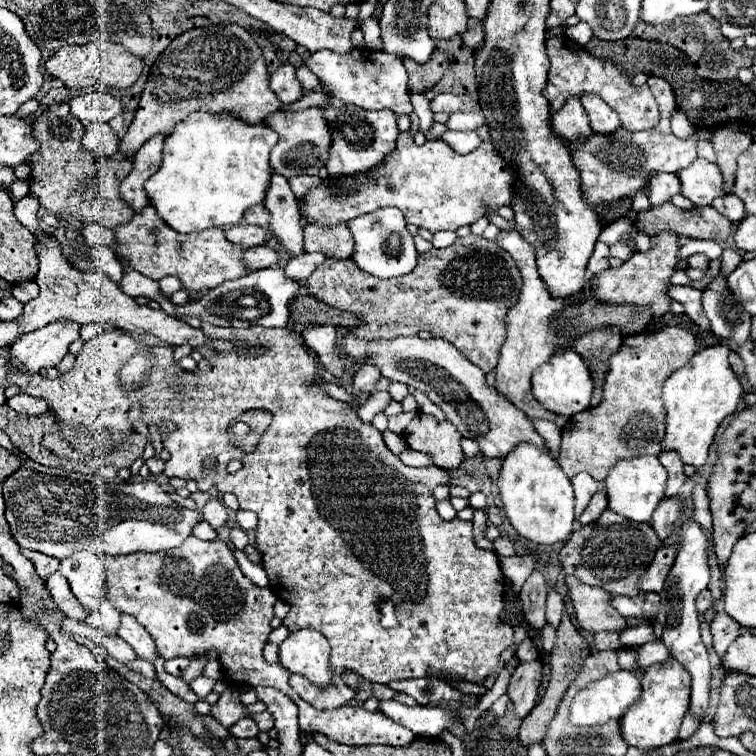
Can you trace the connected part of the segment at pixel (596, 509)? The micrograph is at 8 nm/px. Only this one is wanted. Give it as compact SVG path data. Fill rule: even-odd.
M598 490L598 492L592 496L590 504L586 506L586 510L578 516L578 522L580 522L580 524L596 522L598 516L606 510L606 506L608 506L608 502L606 502L606 492L604 492L604 490Z

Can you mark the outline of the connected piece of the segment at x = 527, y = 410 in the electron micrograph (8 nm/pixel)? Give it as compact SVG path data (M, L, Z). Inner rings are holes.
M502 230L496 236L496 244L500 244L500 248L504 248L516 260L516 266L518 266L520 276L522 276L522 288L520 288L518 302L508 310L506 320L504 320L506 322L506 340L502 344L498 366L496 366L496 390L506 400L512 400L512 404L518 410L522 410L528 418L542 418L542 420L554 422L556 414L540 408L540 404L532 396L530 378L532 378L534 370L540 364L544 364L544 362L550 360L552 354L568 348L570 332L564 330L564 328L560 328L558 316L564 312L566 306L580 304L586 294L582 290L582 292L578 292L574 296L568 296L568 298L556 298L556 296L552 296L548 292L548 286L544 284L544 280L538 274L534 248L516 230Z

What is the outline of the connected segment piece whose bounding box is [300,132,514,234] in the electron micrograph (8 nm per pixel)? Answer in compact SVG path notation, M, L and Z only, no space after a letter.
M402 132L396 140L396 148L392 154L388 154L380 164L366 172L358 172L354 176L326 176L322 184L310 188L306 196L300 202L300 214L304 216L304 222L318 224L318 226L338 226L344 224L356 216L374 212L378 208L394 206L400 208L404 214L404 220L408 224L414 224L418 228L426 228L432 234L438 230L458 230L460 226L468 226L484 216L484 208L490 206L492 210L498 210L500 206L510 206L514 192L514 176L510 164L498 156L498 152L492 148L490 142L482 142L476 150L470 154L458 154L454 152L446 142L434 140L424 142L422 146L416 146L410 132Z

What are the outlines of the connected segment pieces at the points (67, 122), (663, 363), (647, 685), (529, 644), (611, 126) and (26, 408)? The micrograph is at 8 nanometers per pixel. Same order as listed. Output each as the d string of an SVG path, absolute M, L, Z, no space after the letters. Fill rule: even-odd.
M52 104L32 126L32 136L40 142L38 152L28 156L26 164L30 166L30 194L40 200L40 204L56 214L68 214L76 216L78 222L100 222L108 224L106 228L114 230L120 224L128 222L132 218L132 212L124 208L124 202L120 200L116 188L120 180L132 170L130 160L104 160L98 156L92 156L92 152L84 152L80 148L80 136L84 134L84 126L70 114L68 104ZM100 170L102 176L96 178L96 192L76 192L76 184L86 184L94 178L94 172Z
M680 326L622 338L618 352L610 358L600 404L568 418L566 422L558 458L564 474L574 478L578 472L588 472L594 480L602 482L620 458L660 454L666 418L662 406L662 384L674 370L688 364L696 350L696 338L690 330Z
M668 660L668 664L656 664L642 674L642 694L640 698L626 710L620 718L620 732L628 746L652 750L676 740L682 718L688 710L688 672L676 664L676 660Z
M526 638L520 646L518 646L518 650L516 650L516 656L524 662L524 660L532 660L532 658L538 658L538 650L536 650L536 646L534 646L534 642L532 642L532 638Z
M588 94L588 96L582 96L580 100L582 100L582 106L586 108L586 112L590 116L590 126L596 134L608 136L622 126L618 114L612 108L608 108L598 96Z
M16 394L6 404L12 410L26 414L26 416L38 416L38 414L44 414L48 410L48 404L44 404L44 400L36 400L36 398L26 396L26 394Z

